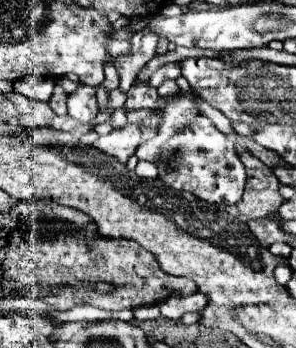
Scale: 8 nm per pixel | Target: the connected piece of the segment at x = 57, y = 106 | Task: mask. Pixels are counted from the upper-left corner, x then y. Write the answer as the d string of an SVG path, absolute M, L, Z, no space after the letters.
M54 89L54 95L50 97L48 103L56 115L66 115L66 91L64 89Z

